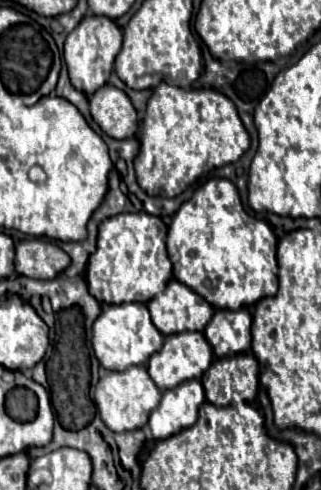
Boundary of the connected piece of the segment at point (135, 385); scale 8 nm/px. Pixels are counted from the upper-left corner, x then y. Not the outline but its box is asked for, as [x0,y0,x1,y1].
[95,365,161,433]

